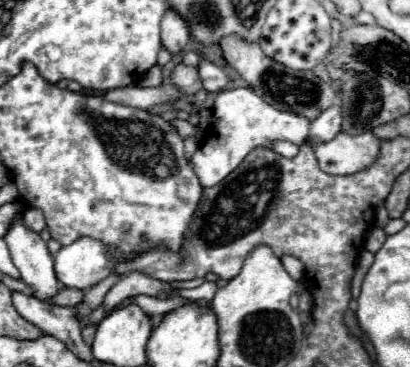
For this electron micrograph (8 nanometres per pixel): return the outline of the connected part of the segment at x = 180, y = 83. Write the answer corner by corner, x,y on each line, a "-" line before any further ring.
178,64
172,70
170,78
172,78
172,86
176,86
180,92
198,92
202,88
198,70
190,68
190,66
184,66
184,64

